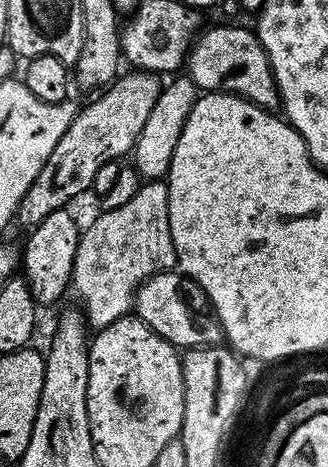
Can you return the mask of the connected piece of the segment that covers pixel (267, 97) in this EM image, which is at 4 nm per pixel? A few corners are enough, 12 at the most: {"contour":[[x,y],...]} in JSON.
{"contour":[[199,31],[184,68],[203,93],[277,109],[257,31]]}

